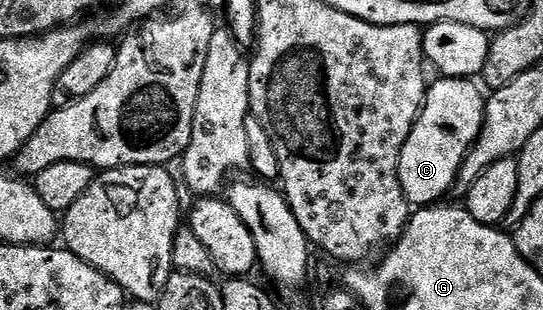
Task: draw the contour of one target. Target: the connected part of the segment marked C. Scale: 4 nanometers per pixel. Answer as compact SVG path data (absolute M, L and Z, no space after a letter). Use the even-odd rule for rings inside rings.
M442 78L435 85L427 87L426 100L422 104L422 112L418 121L412 126L412 134L408 134L408 142L404 142L400 154L398 177L404 190L406 200L412 206L434 206L445 192L449 193L456 182L456 174L468 154L468 150L476 142L482 132L482 117L486 115L484 92L477 88L473 79L456 80Z

